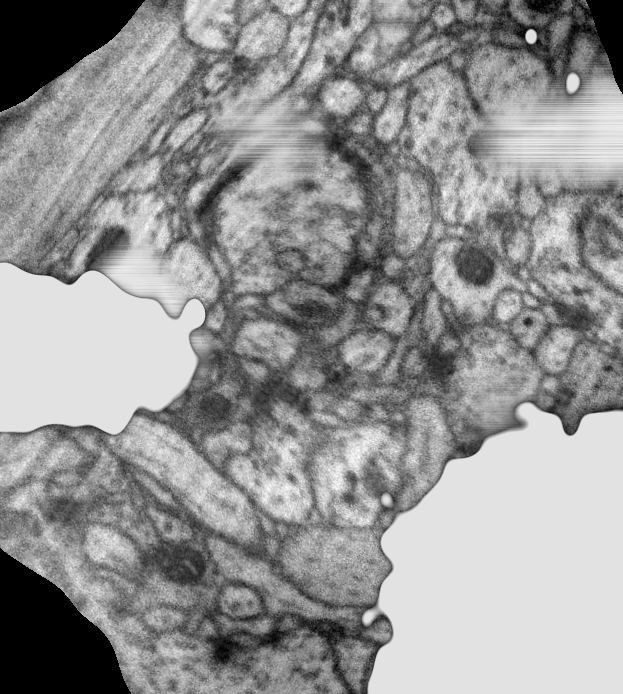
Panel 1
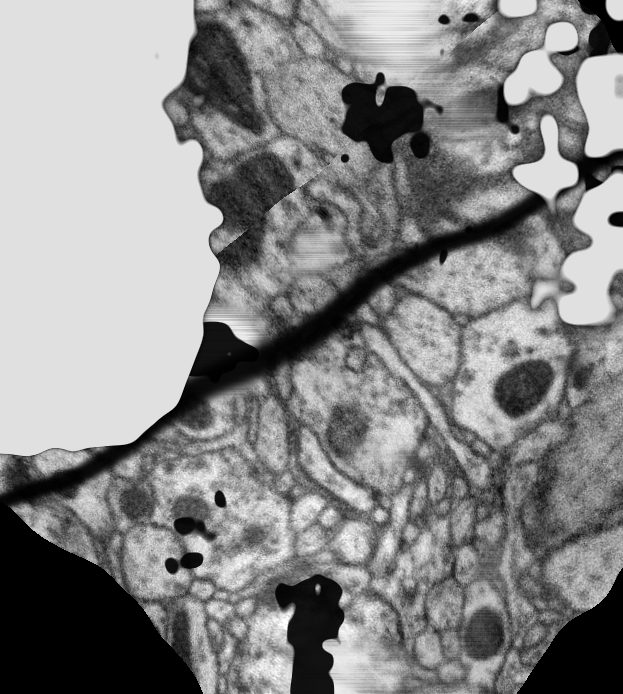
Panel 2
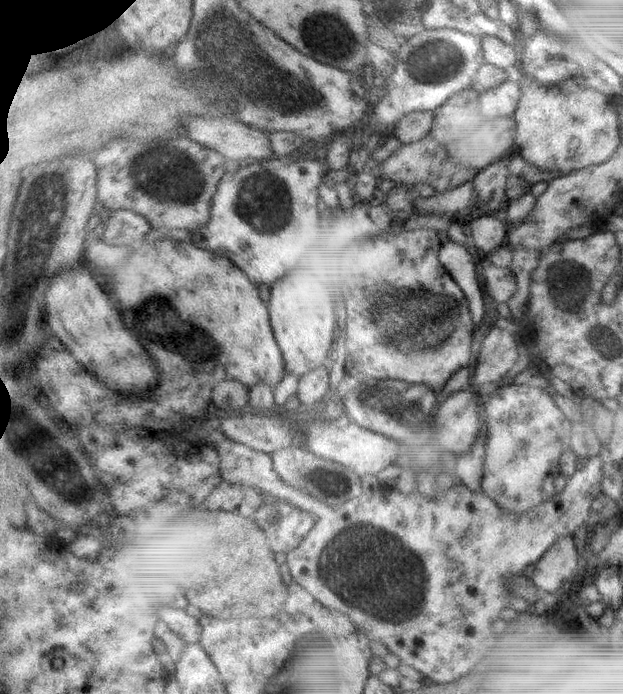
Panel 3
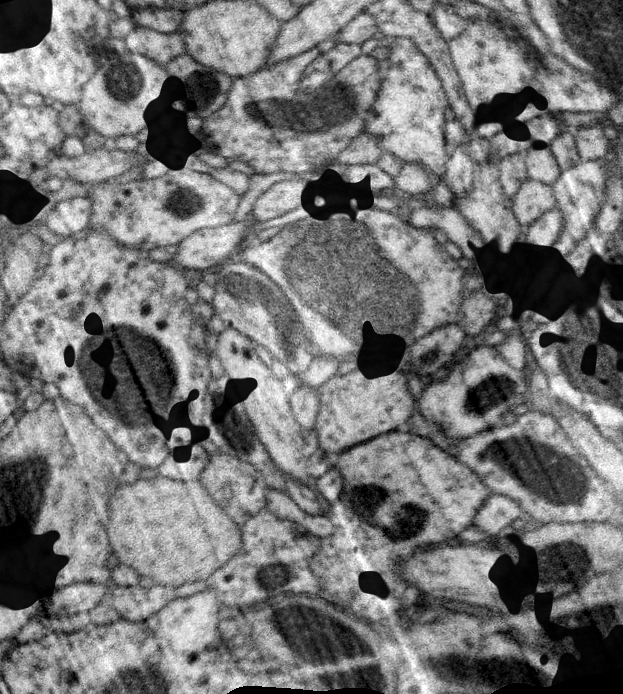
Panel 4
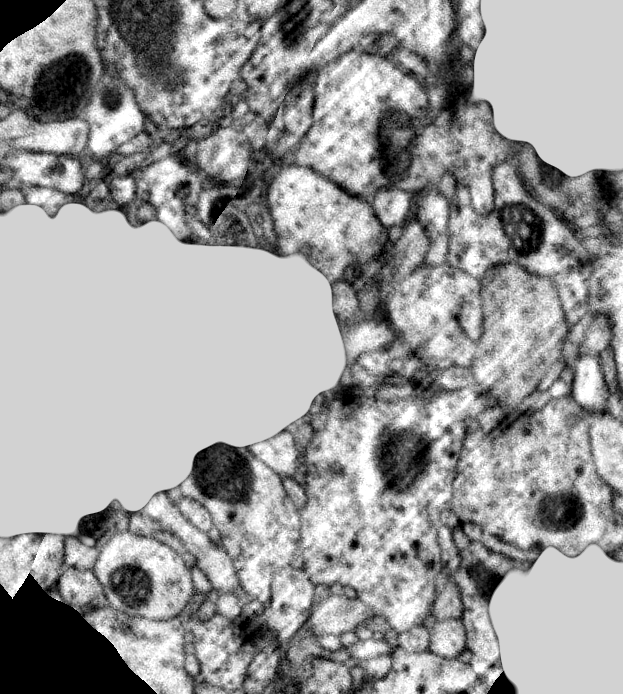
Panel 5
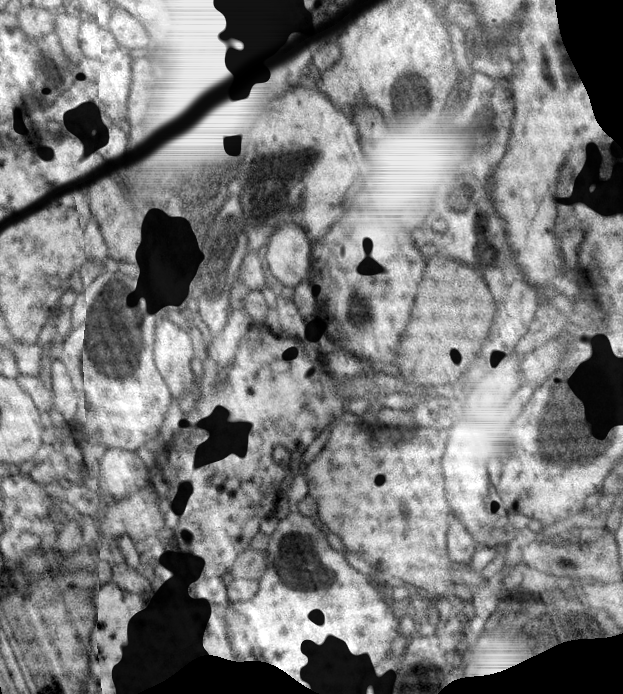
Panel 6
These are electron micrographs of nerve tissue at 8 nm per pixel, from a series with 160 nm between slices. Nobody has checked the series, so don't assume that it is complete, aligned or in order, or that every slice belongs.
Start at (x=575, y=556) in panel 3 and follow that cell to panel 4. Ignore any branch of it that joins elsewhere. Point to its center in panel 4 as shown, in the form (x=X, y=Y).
(x=70, y=215)

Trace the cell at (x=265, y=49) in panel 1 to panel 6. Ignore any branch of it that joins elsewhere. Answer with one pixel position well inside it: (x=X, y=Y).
(x=127, y=31)

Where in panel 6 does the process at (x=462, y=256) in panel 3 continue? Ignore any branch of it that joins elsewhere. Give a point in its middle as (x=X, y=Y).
(x=138, y=100)

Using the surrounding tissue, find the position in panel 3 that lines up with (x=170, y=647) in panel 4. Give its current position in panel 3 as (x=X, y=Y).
(x=87, y=588)

